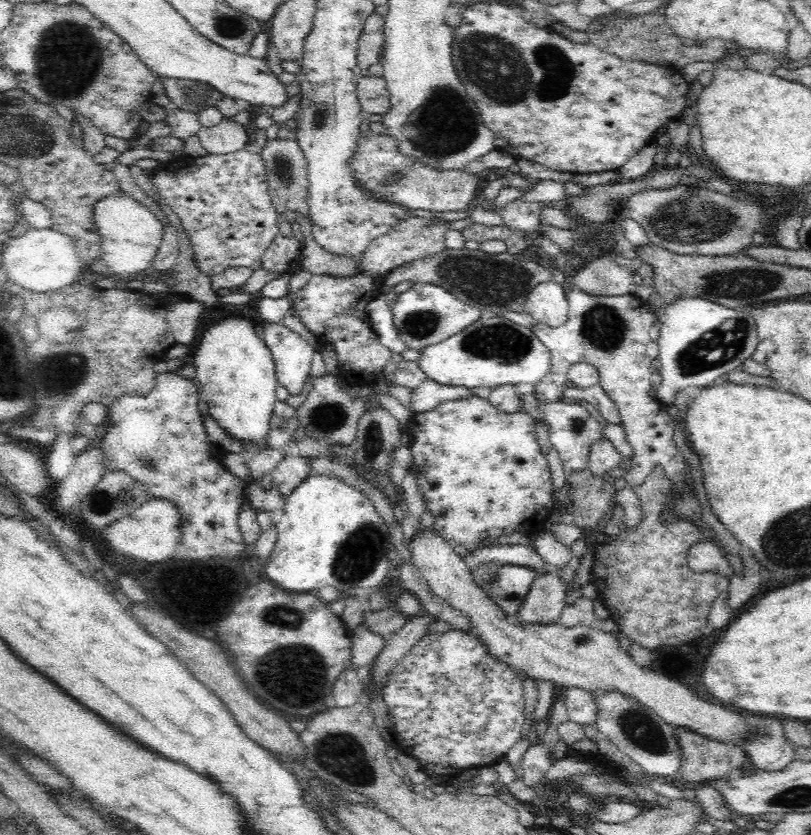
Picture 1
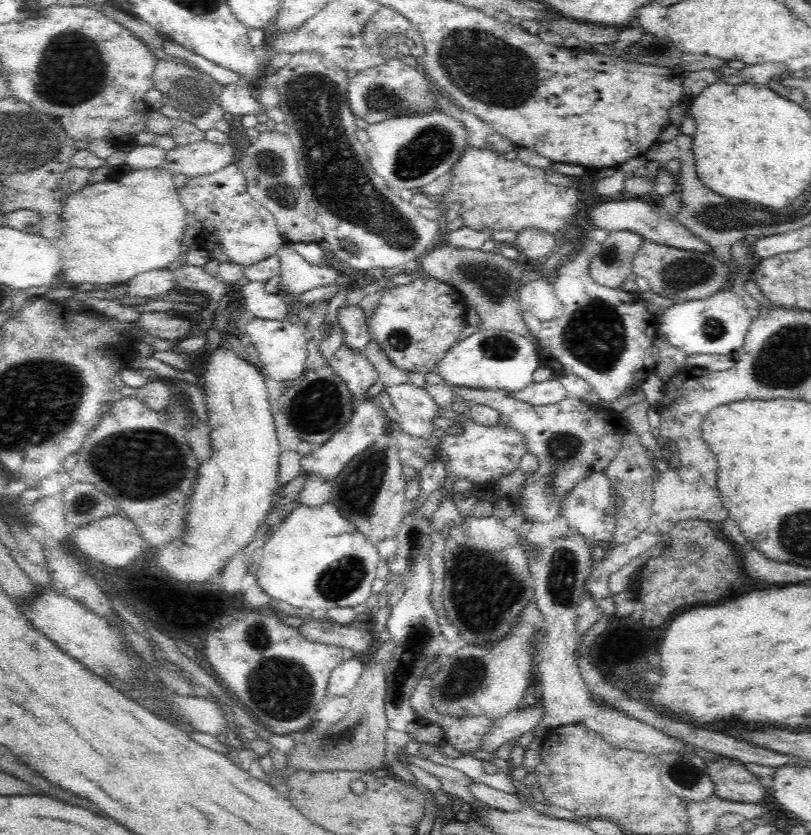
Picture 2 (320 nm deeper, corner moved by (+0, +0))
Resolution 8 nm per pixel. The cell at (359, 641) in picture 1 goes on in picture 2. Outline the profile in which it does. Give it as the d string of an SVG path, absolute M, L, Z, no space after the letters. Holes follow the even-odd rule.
M355 656L353 659L342 661L329 676L327 698L332 696L350 696L356 688L358 679L362 676L365 666Z

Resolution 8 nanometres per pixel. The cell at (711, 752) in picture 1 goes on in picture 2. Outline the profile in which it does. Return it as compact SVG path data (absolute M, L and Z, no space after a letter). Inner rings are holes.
M723 757L720 760L712 760L712 762L707 762L706 771L714 781L714 794L718 798L723 798L724 800L738 801L738 802L751 802L756 804L756 802L762 802L766 798L767 792L764 789L766 783L763 782L755 774L752 774L747 768L744 768L742 762L734 758Z

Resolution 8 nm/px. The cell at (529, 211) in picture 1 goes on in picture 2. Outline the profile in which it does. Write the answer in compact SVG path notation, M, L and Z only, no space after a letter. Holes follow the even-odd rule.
M524 228L518 232L514 246L523 259L548 257L558 249L553 234L536 228Z

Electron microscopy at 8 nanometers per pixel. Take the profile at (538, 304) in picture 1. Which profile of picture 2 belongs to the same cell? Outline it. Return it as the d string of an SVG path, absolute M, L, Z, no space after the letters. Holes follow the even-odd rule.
M546 277L523 285L519 290L519 304L541 321L554 320L562 314L562 302L551 279Z

